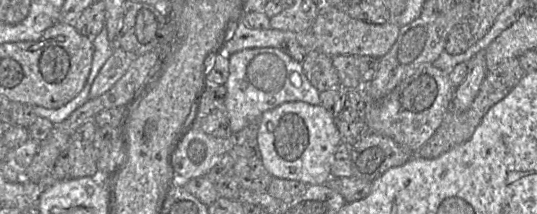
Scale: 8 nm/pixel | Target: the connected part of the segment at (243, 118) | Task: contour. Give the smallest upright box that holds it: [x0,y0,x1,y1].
[223,48,320,134]

